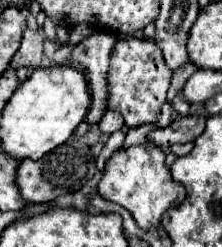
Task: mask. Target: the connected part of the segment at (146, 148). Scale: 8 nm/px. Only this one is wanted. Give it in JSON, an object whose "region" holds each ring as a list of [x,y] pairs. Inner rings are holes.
{"region":[[[149,142],[113,152],[105,164],[105,172],[97,190],[101,198],[127,208],[137,226],[143,230],[157,228],[163,212],[169,208],[177,208],[185,198],[183,186],[171,178],[171,172],[165,164],[165,152]]]}

